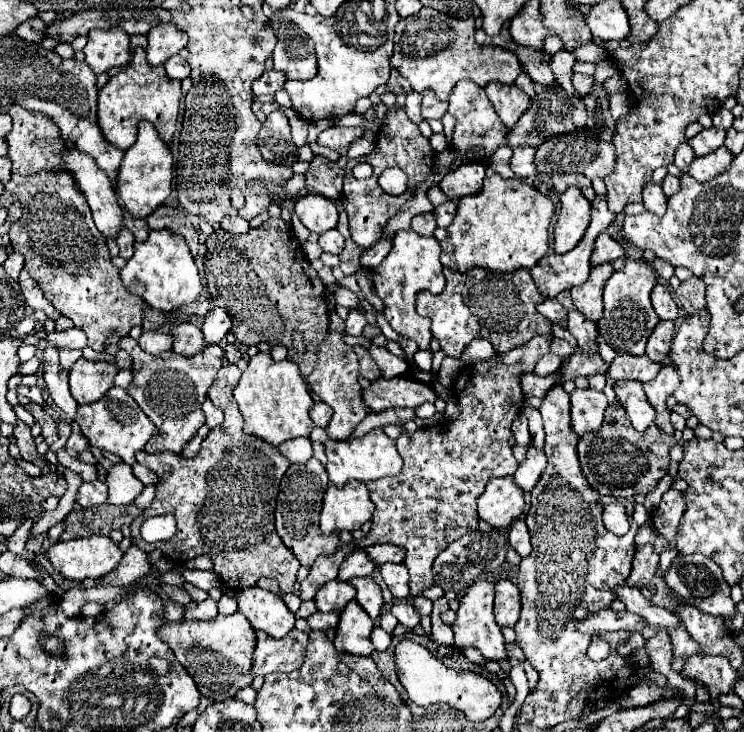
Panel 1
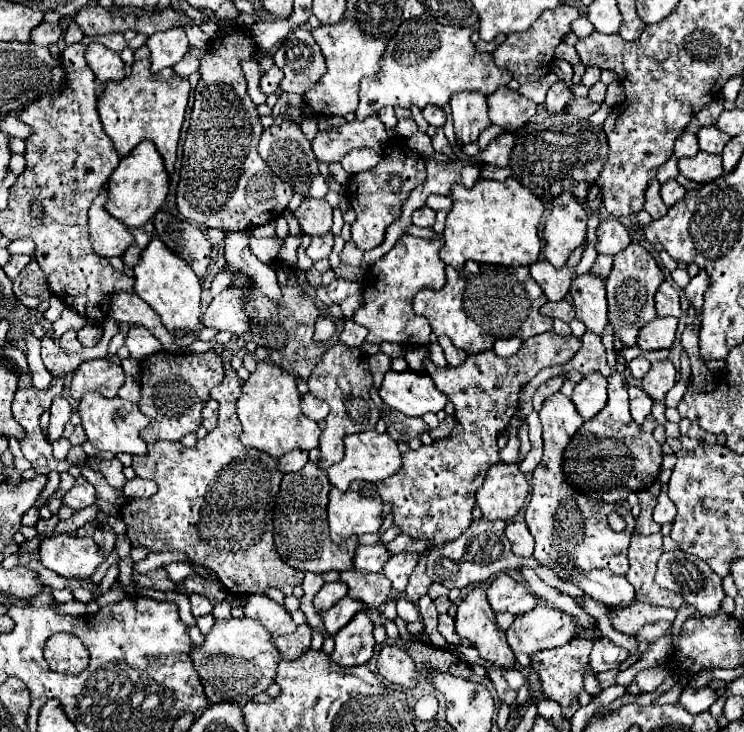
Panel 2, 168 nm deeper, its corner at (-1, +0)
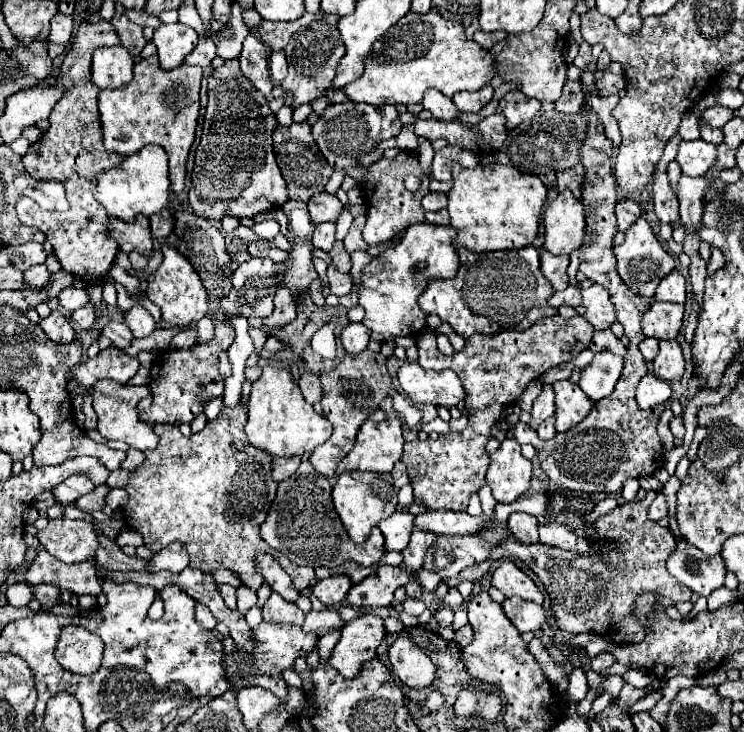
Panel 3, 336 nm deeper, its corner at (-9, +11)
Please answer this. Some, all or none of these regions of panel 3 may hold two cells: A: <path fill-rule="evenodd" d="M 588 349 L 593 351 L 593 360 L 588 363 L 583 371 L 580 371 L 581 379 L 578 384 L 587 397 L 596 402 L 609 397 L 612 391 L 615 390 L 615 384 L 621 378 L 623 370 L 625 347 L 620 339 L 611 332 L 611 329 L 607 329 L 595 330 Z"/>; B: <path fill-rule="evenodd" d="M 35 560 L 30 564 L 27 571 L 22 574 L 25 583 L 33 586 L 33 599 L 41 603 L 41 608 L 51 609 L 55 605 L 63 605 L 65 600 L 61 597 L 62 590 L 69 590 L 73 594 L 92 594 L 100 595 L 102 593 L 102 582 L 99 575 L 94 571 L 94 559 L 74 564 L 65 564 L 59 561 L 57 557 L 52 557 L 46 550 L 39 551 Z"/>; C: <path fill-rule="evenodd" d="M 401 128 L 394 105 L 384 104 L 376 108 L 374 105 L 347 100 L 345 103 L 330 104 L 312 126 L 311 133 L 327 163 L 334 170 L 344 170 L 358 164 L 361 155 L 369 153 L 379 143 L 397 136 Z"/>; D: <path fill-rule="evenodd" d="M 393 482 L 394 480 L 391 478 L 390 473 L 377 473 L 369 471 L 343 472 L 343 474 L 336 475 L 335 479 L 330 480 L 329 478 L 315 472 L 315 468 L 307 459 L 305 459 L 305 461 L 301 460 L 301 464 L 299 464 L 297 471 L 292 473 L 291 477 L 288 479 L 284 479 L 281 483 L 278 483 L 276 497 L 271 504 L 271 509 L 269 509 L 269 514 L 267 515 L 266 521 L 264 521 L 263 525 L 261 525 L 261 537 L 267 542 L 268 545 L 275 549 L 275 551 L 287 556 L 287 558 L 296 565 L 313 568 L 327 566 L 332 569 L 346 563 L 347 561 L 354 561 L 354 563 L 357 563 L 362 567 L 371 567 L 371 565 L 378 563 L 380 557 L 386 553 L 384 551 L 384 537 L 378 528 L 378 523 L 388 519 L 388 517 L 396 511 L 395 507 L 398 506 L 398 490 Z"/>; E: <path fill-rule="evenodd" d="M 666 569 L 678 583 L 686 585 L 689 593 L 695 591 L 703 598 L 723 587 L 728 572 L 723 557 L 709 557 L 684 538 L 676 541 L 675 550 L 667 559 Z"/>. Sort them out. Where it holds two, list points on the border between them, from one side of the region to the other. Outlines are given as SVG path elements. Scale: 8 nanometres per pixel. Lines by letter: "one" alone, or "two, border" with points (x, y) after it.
A: two, border (594, 354), (606, 350), (623, 358)
B: two, border (33, 587), (45, 583), (62, 589)
C: one
D: two, border (333, 480), (331, 504), (347, 535), (356, 543), (361, 543), (377, 526)
E: one

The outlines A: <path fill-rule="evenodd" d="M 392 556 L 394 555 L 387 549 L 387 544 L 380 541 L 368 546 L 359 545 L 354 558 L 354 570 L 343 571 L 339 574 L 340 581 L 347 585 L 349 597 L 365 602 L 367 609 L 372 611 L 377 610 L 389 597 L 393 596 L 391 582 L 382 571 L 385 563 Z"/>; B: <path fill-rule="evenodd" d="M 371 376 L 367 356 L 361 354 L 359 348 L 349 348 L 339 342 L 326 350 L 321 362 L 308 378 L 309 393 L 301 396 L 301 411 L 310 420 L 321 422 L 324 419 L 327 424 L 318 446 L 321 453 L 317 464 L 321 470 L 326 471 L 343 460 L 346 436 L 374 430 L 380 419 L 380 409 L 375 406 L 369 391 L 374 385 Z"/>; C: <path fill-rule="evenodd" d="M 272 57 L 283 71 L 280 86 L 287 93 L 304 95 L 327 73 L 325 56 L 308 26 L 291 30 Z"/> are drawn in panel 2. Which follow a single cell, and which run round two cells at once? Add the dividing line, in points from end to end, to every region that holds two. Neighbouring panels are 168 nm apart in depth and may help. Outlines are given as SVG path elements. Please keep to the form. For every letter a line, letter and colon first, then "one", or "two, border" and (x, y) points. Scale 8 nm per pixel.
A: two, border (354, 569), (374, 572), (381, 571)
B: two, border (309, 393), (322, 399), (328, 406), (326, 416), (323, 418)
C: one

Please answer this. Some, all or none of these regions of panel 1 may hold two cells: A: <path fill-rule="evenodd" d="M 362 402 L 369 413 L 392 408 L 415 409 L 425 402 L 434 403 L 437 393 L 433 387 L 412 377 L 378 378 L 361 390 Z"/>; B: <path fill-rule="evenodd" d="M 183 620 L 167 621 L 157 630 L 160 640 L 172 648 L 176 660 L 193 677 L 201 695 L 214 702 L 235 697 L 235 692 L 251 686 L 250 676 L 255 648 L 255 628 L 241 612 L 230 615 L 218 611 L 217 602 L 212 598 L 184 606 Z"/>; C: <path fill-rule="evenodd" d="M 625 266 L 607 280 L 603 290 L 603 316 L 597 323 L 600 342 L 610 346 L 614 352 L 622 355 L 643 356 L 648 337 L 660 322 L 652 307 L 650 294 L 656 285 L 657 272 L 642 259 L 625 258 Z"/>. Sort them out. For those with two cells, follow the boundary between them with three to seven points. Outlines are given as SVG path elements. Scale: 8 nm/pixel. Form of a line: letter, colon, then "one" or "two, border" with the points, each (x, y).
A: one
B: two, border (219, 613), (211, 619), (183, 618)
C: one

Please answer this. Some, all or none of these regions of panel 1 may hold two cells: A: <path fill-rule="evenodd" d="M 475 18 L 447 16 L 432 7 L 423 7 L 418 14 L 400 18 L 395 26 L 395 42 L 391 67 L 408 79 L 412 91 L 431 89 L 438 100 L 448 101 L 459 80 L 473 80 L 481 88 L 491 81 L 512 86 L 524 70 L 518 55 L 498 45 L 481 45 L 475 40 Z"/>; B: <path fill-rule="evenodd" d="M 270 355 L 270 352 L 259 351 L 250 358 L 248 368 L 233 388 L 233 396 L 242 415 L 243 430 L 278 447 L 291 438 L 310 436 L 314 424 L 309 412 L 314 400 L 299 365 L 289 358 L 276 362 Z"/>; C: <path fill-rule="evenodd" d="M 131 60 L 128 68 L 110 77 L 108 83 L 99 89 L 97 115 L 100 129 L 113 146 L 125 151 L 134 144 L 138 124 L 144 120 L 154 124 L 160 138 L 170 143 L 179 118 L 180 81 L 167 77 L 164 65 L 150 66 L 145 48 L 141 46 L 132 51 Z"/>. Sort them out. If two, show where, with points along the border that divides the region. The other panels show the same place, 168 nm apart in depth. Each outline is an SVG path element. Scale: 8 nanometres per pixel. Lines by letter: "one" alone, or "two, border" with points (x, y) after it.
A: one
B: one
C: one

